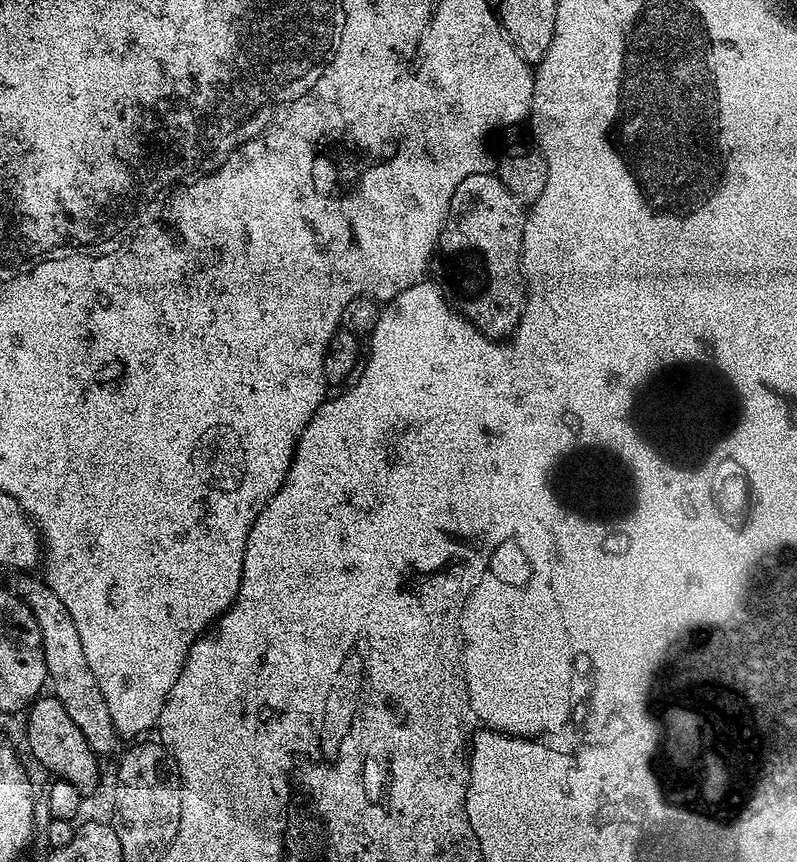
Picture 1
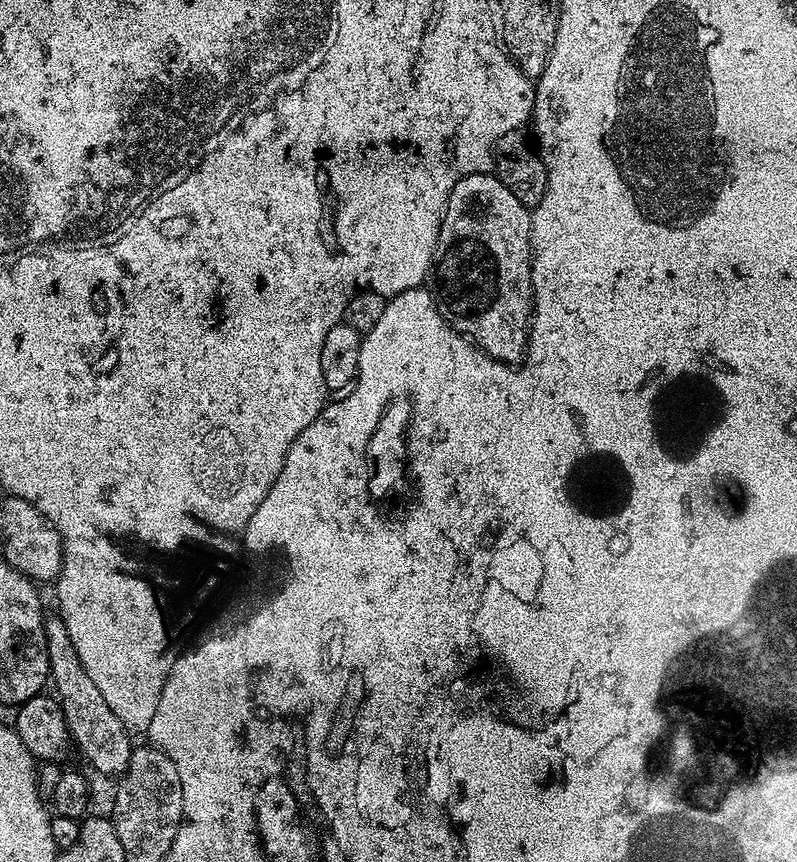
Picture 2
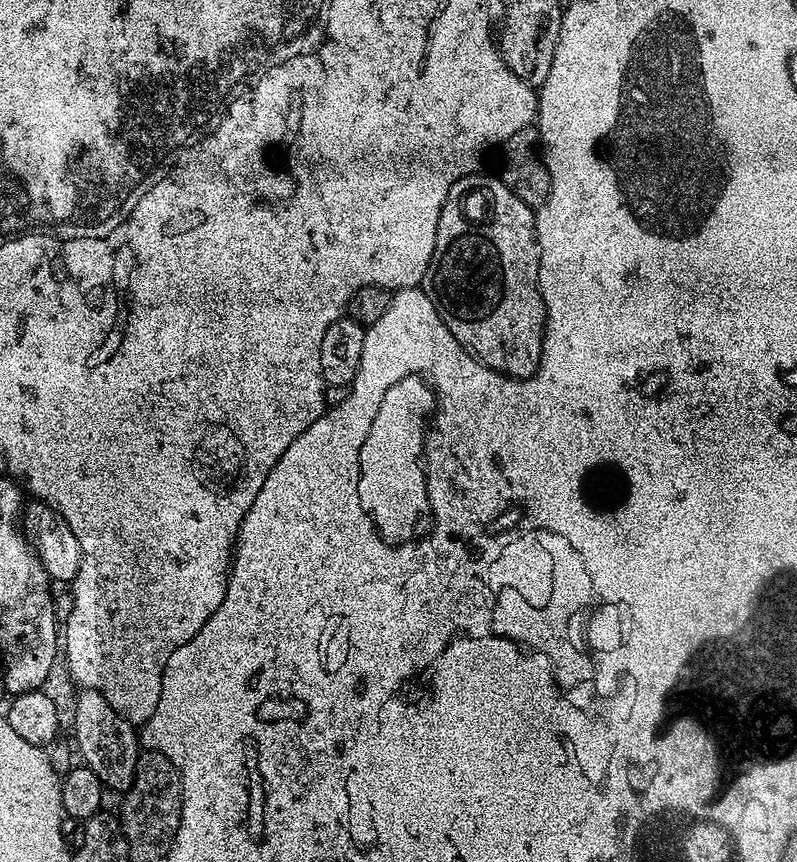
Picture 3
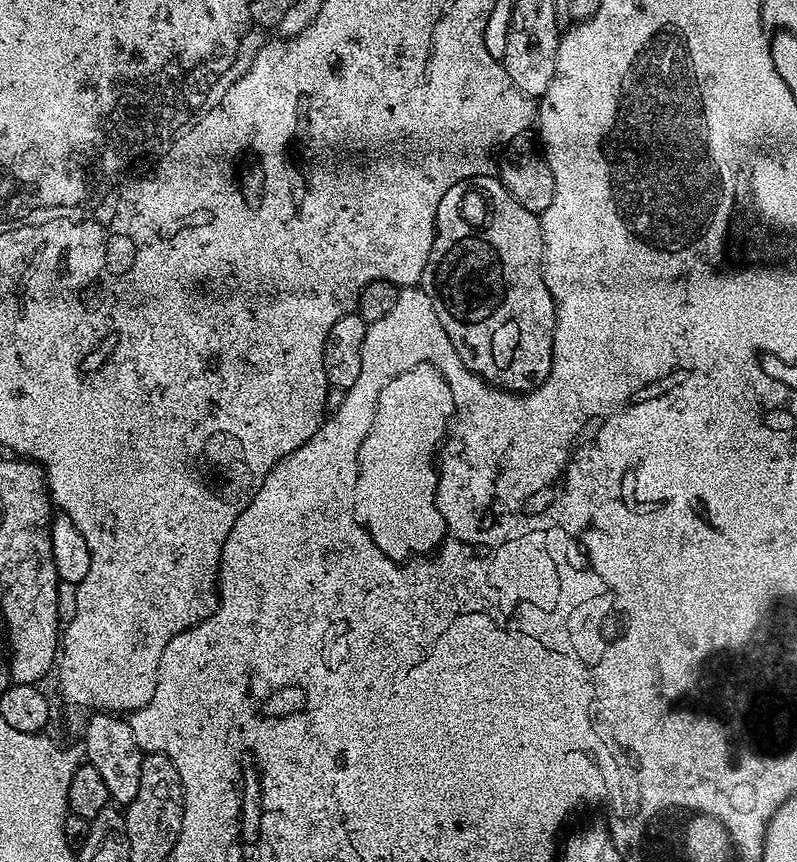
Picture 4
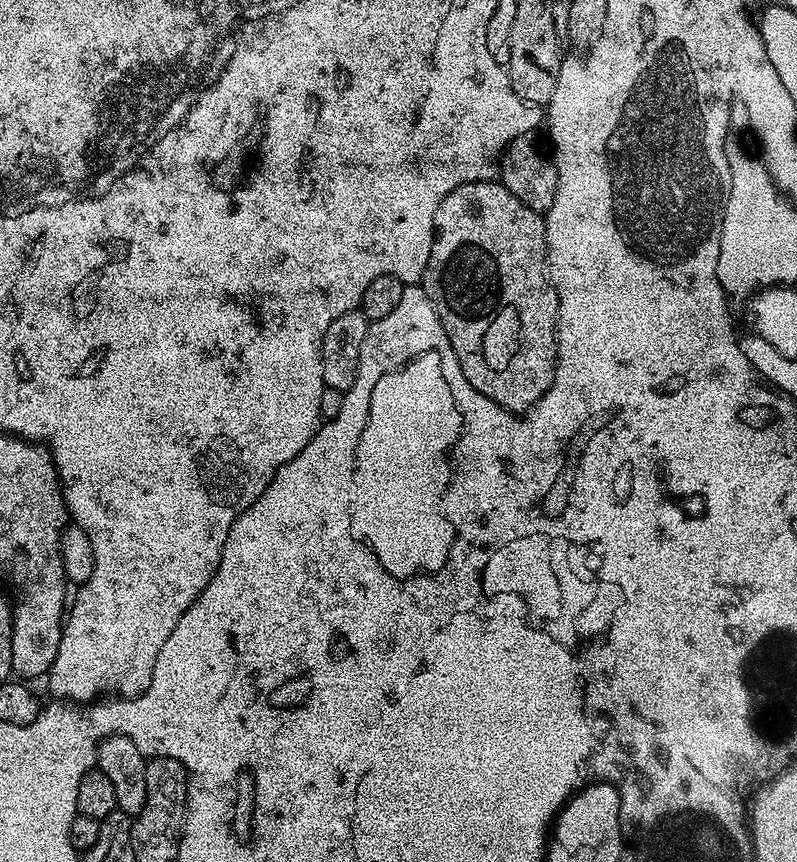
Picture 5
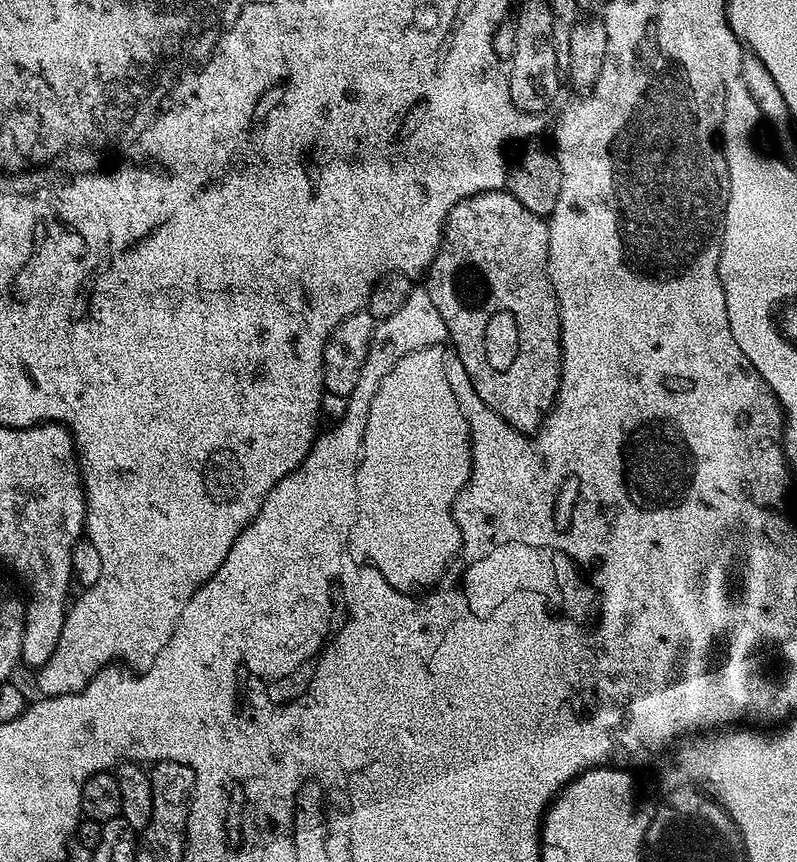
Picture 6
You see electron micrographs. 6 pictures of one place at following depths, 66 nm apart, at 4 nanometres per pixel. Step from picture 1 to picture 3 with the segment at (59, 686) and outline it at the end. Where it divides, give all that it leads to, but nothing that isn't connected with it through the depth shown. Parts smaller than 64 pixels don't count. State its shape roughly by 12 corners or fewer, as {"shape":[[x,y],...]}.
{"shape":[[80,688],[72,732],[109,793],[134,782],[137,729]]}

